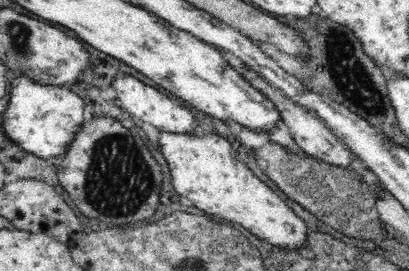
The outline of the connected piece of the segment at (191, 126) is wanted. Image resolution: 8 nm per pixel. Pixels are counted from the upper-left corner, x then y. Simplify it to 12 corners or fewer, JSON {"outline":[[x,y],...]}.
{"outline":[[116,76],[118,104],[160,131],[194,133],[190,110],[134,76]]}

